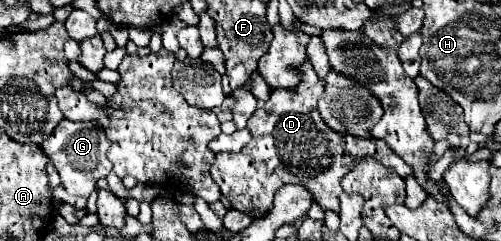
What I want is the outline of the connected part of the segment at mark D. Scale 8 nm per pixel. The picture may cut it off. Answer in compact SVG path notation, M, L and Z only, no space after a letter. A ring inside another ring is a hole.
M305 60L305 64L299 70L301 84L295 90L273 90L265 108L257 110L251 116L251 142L243 146L239 154L217 154L215 164L211 166L211 174L223 190L223 196L231 202L233 208L245 212L251 218L261 218L263 214L267 214L273 206L275 192L287 183L302 184L323 211L337 212L341 178L363 156L377 154L377 158L401 178L413 174L411 166L407 166L389 146L331 130L317 110L317 102L323 96L323 82L319 80L309 60ZM307 148L313 148L313 156Z

